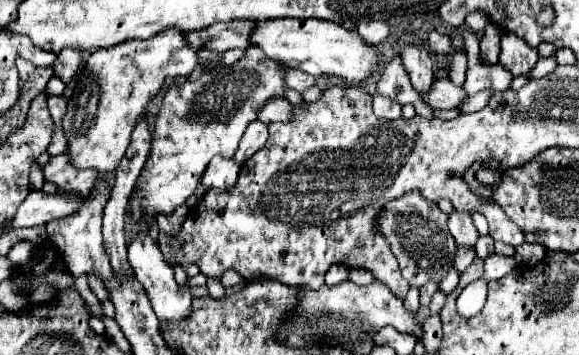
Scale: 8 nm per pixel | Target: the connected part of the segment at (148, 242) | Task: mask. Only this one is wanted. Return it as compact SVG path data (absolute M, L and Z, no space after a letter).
M139 231L135 237L131 237L131 241L127 245L127 255L129 255L129 265L131 265L133 273L143 283L143 287L149 295L149 301L153 305L155 315L163 321L183 321L183 319L187 319L189 313L191 313L191 299L193 297L191 297L187 287L179 287L175 283L173 267L165 263L155 239L149 233Z

